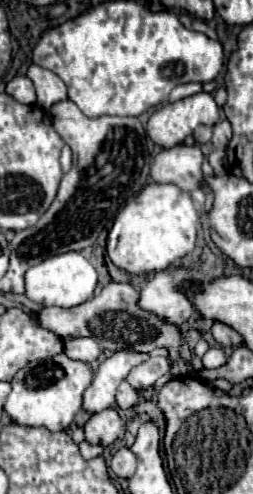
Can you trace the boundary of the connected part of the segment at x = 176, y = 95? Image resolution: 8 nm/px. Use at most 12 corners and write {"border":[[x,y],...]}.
{"border":[[184,83],[174,87],[168,101],[196,95],[202,91],[200,83]]}

